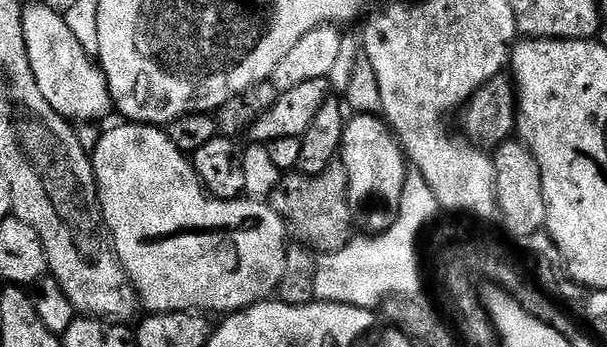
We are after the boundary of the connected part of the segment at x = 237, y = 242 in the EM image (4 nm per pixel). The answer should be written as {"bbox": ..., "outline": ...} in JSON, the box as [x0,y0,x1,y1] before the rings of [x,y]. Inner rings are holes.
{"bbox":[91,124,287,316],"outline":[[[121,124],[109,130],[97,139],[96,148],[91,151],[93,174],[97,177],[97,198],[101,202],[101,215],[105,217],[105,229],[113,243],[113,250],[121,261],[127,281],[137,292],[140,305],[146,311],[155,314],[175,314],[178,312],[210,312],[214,310],[220,316],[228,316],[236,311],[245,310],[257,302],[264,302],[276,291],[283,276],[283,264],[287,249],[287,227],[280,216],[274,212],[272,205],[261,200],[250,200],[248,197],[214,198],[199,176],[193,171],[192,161],[175,144],[171,144],[168,133],[160,126],[144,124]]]}

